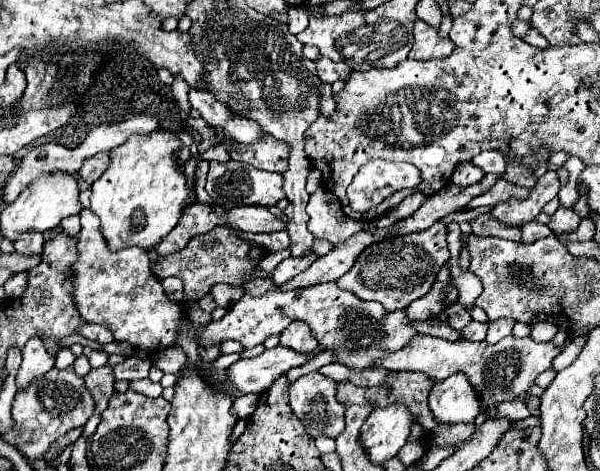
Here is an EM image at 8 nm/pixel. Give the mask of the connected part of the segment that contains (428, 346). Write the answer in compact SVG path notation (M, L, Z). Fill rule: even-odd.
M514 335L502 339L496 345L486 341L446 341L440 337L416 337L408 347L398 353L386 355L376 367L390 371L420 371L426 377L450 377L454 373L466 373L470 385L478 393L482 409L494 409L498 403L516 401L520 395L528 393L534 379L552 367L552 359L560 353L552 343L536 343L530 337L518 339Z

